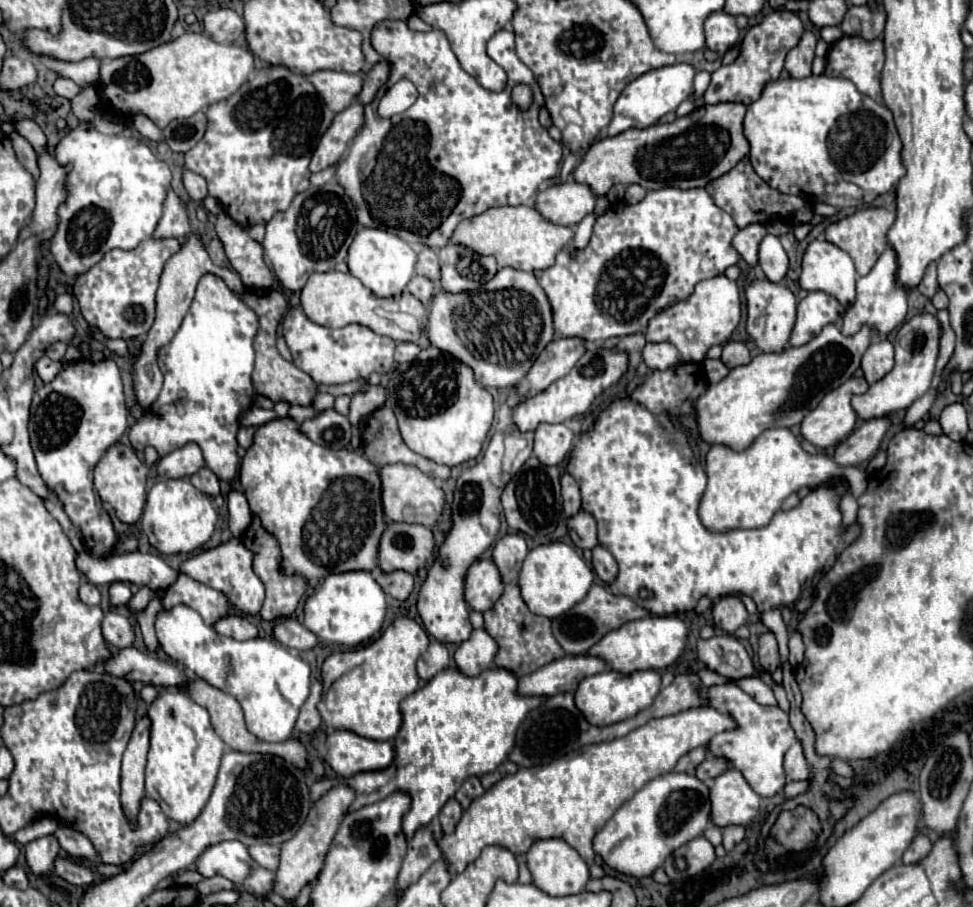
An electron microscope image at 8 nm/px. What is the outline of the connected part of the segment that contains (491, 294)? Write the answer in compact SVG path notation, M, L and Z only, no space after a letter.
M515 268L499 270L491 282L483 284L479 290L473 290L473 292L435 294L431 300L431 310L429 310L429 332L427 334L433 346L447 350L451 356L471 366L475 372L475 380L485 388L517 386L525 378L525 374L529 372L537 356L555 338L553 312L551 312L547 294L539 286L533 272L523 272Z

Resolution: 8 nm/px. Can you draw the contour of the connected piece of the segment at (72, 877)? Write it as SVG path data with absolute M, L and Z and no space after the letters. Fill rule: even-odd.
M61 856L55 858L55 874L59 878L67 880L69 884L75 884L75 886L89 886L97 878L87 866L77 866L77 864L69 862L67 858L61 858Z

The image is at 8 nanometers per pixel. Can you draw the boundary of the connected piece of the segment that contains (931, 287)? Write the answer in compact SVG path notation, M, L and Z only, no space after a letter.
M931 262L931 264L927 266L927 270L925 270L923 280L917 284L917 290L919 290L923 296L931 298L931 296L937 292L937 288L939 288L939 284L937 284L937 262Z

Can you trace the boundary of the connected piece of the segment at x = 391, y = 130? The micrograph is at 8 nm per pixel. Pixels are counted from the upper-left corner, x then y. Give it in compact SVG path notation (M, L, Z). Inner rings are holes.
M381 20L371 32L373 48L391 64L391 82L399 78L411 80L417 90L417 102L403 114L381 118L377 114L377 102L365 106L365 122L357 132L345 160L337 168L337 180L345 194L357 208L357 220L365 228L387 230L409 244L427 244L433 250L447 246L455 226L495 206L519 206L525 204L539 186L557 176L561 162L561 144L557 144L547 128L539 124L539 108L543 108L543 94L533 78L533 72L519 60L515 52L513 32L499 30L487 42L487 54L507 72L507 86L501 92L483 90L483 86L467 74L457 56L453 54L447 36L441 30L415 32L403 20ZM519 82L535 88L535 102L527 112L521 112L511 102L511 88ZM413 126L423 126L425 132L413 132Z

